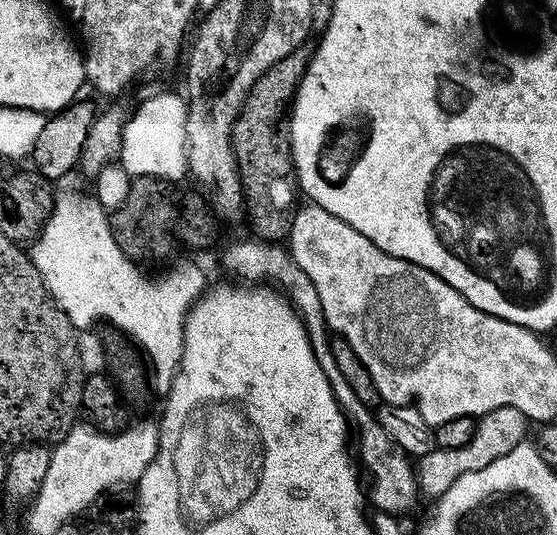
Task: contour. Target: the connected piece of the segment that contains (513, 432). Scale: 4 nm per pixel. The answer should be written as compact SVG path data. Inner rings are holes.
M509 406L494 408L494 412L479 415L473 439L468 444L463 445L462 448L444 450L437 448L418 459L414 469L419 493L429 494L429 499L432 500L441 498L450 488L450 484L458 480L458 476L466 476L466 472L478 472L486 468L486 464L494 464L494 460L506 456L506 452L522 445L525 441L524 433L528 429L530 429L530 423L522 412L518 412L518 408Z

